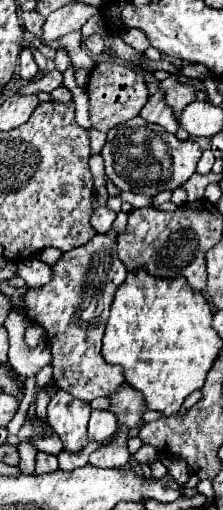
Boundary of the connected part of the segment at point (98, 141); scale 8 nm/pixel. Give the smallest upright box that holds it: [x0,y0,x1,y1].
[87,129,106,154]

